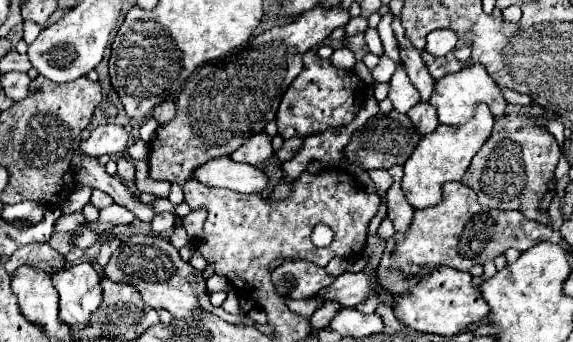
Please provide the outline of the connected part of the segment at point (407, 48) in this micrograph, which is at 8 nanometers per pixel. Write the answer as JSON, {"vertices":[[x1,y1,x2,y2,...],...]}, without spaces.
{"vertices":[[393,16,393,30,395,30,395,36,399,40,399,46,401,46,401,60,403,60,403,68,405,72,409,74,413,86,419,90,421,94,421,102,427,102,431,98,431,92,433,92,433,84,435,80,431,78,431,74,427,72,427,66,421,58,421,52,417,48,413,48,413,44,405,38,405,28,401,26,401,20,397,16]]}

